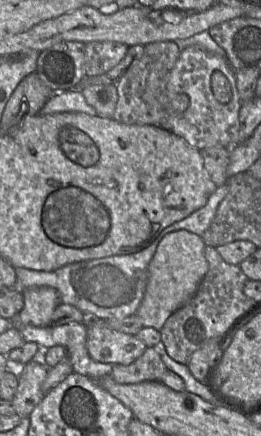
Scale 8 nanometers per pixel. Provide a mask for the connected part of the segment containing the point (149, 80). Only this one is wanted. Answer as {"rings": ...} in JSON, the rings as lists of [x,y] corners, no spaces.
{"rings":[[[156,41],[144,45],[143,54],[136,59],[116,82],[118,100],[113,119],[124,124],[153,125],[163,128],[169,118],[182,114],[189,106],[183,93],[167,93],[168,76],[176,64],[180,49],[175,41]]]}

